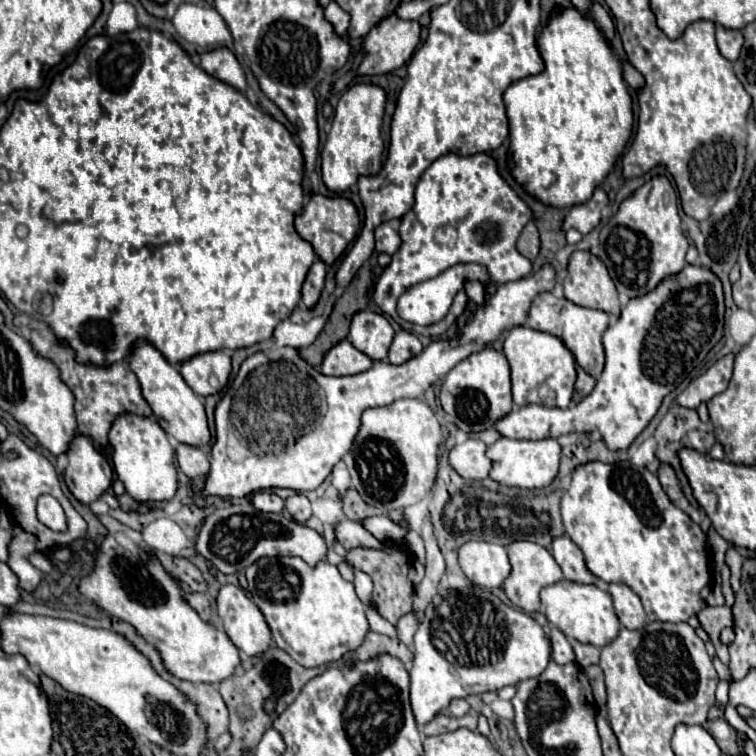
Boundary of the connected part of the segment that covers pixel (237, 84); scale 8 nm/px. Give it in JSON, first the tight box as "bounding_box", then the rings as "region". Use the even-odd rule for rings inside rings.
{"bounding_box":[201,47,245,91],"region":[[[219,47],[213,51],[205,51],[201,53],[201,67],[213,75],[219,81],[225,81],[229,85],[233,85],[239,91],[245,91],[245,75],[243,69],[237,61],[237,57],[233,55],[233,51],[229,51],[227,47]]]}

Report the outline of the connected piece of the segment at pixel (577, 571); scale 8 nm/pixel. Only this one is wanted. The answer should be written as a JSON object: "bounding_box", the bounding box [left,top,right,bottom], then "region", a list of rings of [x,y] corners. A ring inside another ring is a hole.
{"bounding_box":[551,535,595,583],"region":[[[567,535],[553,539],[551,553],[553,553],[555,561],[559,563],[559,567],[563,569],[565,579],[577,581],[577,583],[595,583],[595,577],[585,567],[585,559],[583,559],[581,549]]]}

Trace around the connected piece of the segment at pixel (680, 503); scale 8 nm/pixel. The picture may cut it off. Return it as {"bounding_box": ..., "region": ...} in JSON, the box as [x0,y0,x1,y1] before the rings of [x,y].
{"bounding_box":[657,465,701,525],"region":[[[661,465],[657,475],[659,475],[659,481],[661,481],[661,485],[663,485],[663,491],[669,495],[671,503],[673,503],[675,507],[679,507],[681,511],[685,511],[697,525],[701,525],[701,515],[699,515],[699,511],[685,499],[683,491],[681,491],[681,485],[679,485],[679,481],[677,481],[677,477],[675,477],[675,471],[673,471],[669,465]]]}

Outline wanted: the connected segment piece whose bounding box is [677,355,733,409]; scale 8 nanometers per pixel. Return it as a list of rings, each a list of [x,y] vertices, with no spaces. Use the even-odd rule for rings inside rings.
[[[731,355],[721,357],[711,369],[707,369],[707,373],[693,379],[685,387],[685,391],[677,397],[677,403],[687,409],[697,409],[699,403],[707,403],[711,397],[727,389],[731,373],[733,373],[733,357]]]

